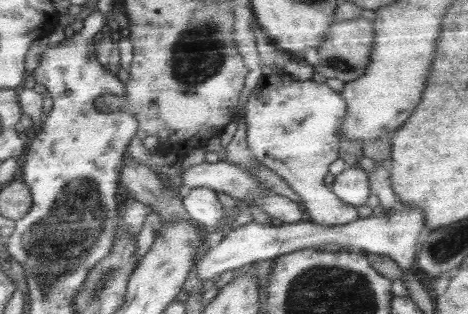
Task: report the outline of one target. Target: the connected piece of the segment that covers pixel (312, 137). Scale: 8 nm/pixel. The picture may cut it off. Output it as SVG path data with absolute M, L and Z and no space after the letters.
M281 74L279 83L265 85L265 78L248 93L245 121L247 121L247 145L253 151L257 161L266 168L275 170L287 185L302 199L301 204L306 209L308 221L326 226L342 226L356 219L359 213L354 205L349 205L337 197L332 189L325 186L323 179L328 173L329 166L339 157L340 138L336 133L347 113L347 102L327 84L315 83L314 80L291 81L289 75Z

